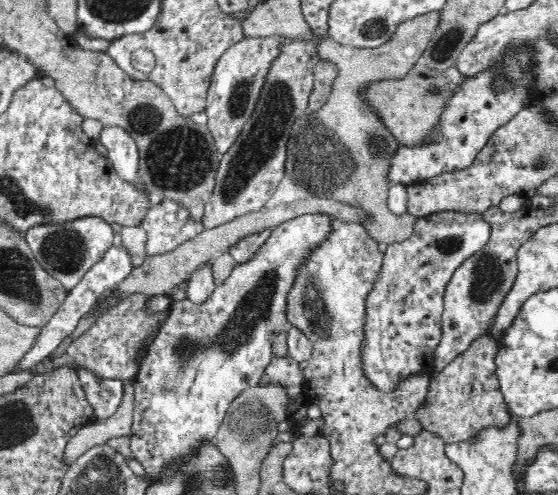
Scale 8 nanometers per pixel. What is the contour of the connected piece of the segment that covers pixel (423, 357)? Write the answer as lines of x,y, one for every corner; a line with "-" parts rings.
438,212
416,218
408,239
387,245
377,283
366,299
365,343
362,349
362,370
378,391
392,391
408,375
433,371
434,353
442,337
446,287
460,265
483,249
490,236
490,224
480,213

